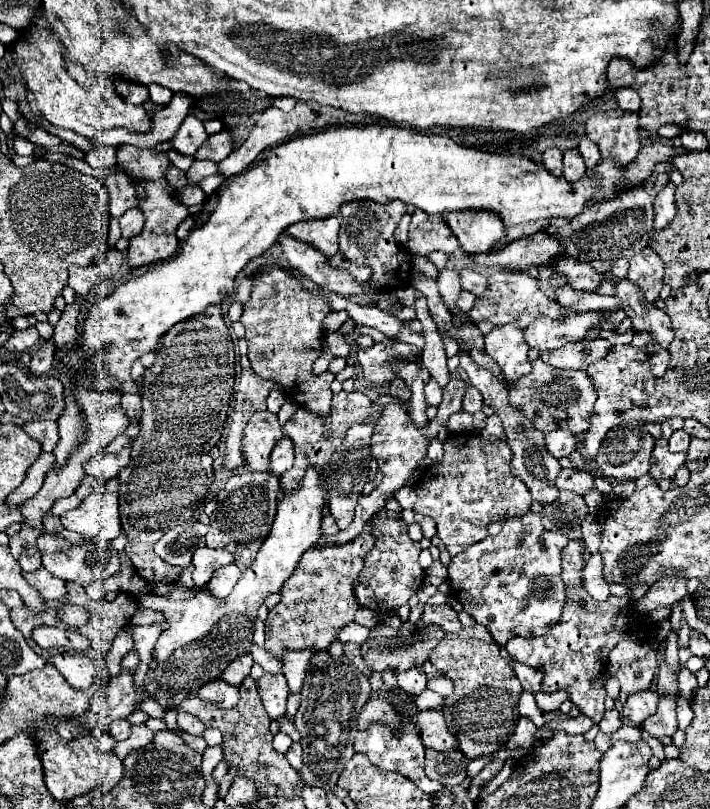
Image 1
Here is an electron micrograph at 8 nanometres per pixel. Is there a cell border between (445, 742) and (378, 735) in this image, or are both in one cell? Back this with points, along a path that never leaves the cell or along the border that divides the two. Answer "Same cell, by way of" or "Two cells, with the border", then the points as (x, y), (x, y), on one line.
Two cells, with the border (409, 721), (412, 722), (412, 724), (416, 727), (417, 735), (420, 736), (421, 741), (423, 742), (423, 745), (426, 748)

